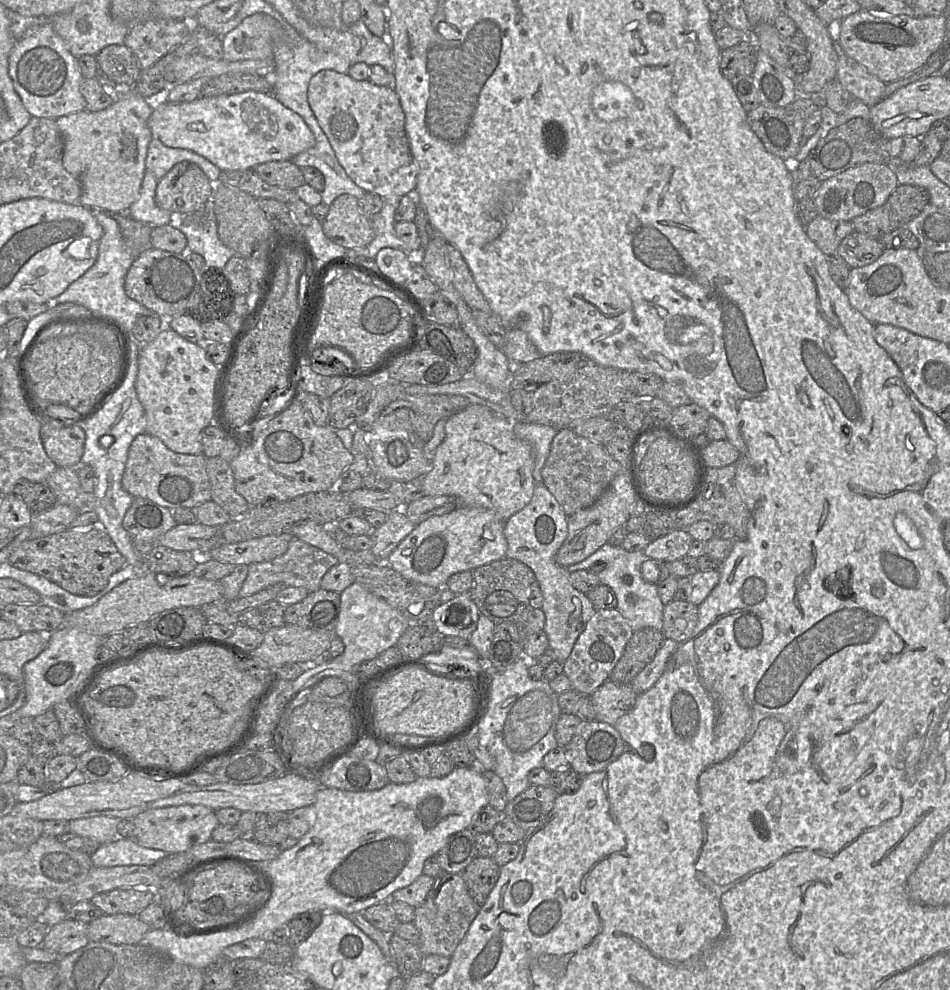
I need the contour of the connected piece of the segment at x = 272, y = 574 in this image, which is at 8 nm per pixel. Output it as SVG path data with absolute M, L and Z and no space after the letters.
M292 538L283 555L271 561L248 565L248 575L240 589L239 597L251 596L275 584L305 588L309 593L314 592L320 589L322 578L327 571L338 563L336 557L297 538Z

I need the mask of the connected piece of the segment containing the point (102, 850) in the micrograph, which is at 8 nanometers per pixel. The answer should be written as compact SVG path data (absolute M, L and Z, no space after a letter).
M118 837L112 842L101 844L91 854L96 867L114 867L130 865L152 866L169 853L139 845L134 839Z

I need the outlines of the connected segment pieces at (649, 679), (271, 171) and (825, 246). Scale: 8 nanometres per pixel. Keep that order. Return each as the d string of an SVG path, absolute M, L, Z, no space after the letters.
M665 639L663 641L652 661L630 683L638 694L649 690L657 682L678 645L677 642L671 639Z
M290 160L269 161L254 167L254 172L270 185L296 190L305 184L301 168Z
M820 215L804 229L808 237L829 257L836 255L841 241L854 230L851 221L830 220Z

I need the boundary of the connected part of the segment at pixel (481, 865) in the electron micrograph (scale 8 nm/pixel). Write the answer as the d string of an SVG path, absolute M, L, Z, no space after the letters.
M475 857L461 876L471 898L483 905L499 878L500 867L492 858Z

